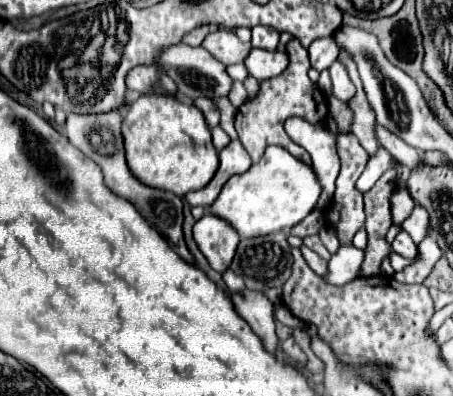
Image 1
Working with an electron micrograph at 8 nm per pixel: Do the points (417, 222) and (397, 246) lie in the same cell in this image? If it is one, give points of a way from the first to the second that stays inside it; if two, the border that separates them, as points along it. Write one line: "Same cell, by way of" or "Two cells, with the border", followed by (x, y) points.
Two cells, with the border (402, 230), (406, 231), (411, 236), (411, 239), (413, 239), (418, 249)

